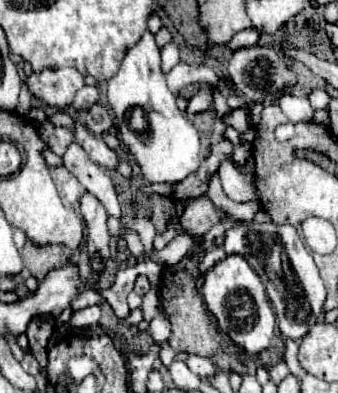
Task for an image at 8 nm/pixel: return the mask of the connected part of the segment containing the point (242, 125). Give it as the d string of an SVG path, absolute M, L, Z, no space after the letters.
M236 109L232 111L226 119L224 119L226 125L232 125L236 127L240 133L244 133L248 127L250 127L250 119L248 119L248 109Z

